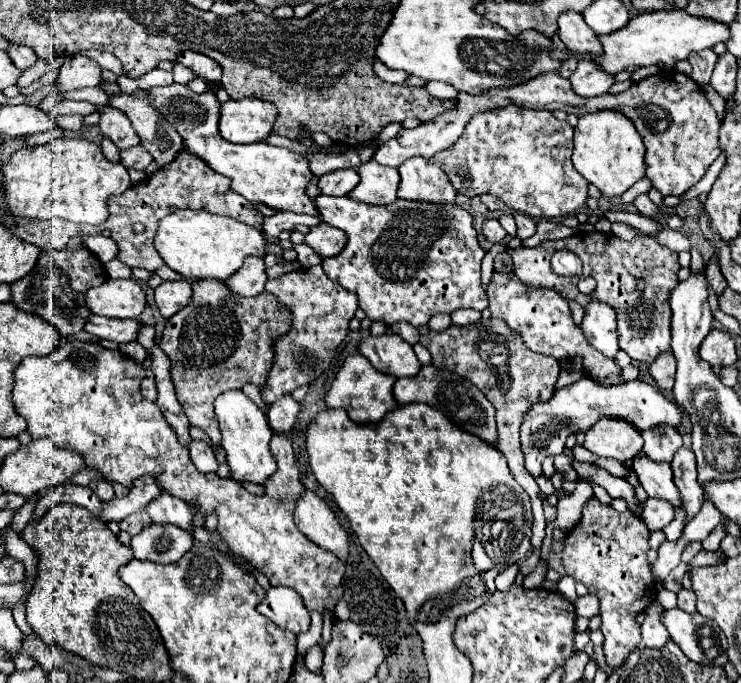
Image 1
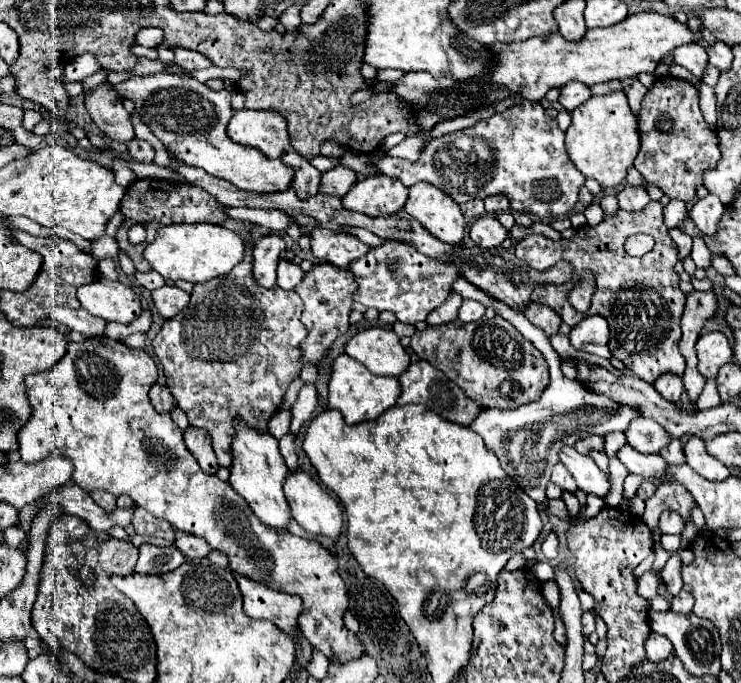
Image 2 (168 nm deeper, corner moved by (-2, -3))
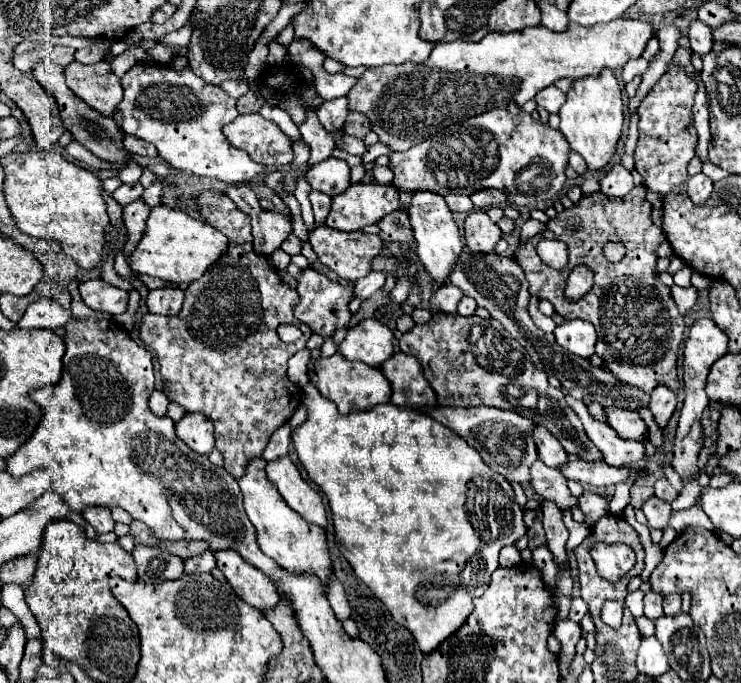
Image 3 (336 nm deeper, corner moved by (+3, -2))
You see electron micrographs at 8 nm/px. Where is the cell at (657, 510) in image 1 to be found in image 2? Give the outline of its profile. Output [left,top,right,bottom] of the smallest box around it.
[659,511,685,535]

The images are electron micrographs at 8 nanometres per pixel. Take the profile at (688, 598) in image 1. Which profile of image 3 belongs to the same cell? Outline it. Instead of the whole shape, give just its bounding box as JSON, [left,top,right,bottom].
[664,594,682,616]

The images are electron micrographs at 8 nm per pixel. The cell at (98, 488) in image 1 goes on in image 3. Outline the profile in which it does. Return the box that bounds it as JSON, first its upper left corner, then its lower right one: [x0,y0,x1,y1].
[82,506,114,534]

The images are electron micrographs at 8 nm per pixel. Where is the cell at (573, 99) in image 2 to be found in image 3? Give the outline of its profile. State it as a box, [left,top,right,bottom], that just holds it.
[534,86,566,112]

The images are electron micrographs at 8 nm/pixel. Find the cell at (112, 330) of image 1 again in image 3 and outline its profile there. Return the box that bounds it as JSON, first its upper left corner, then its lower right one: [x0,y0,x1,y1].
[18,298,74,330]

